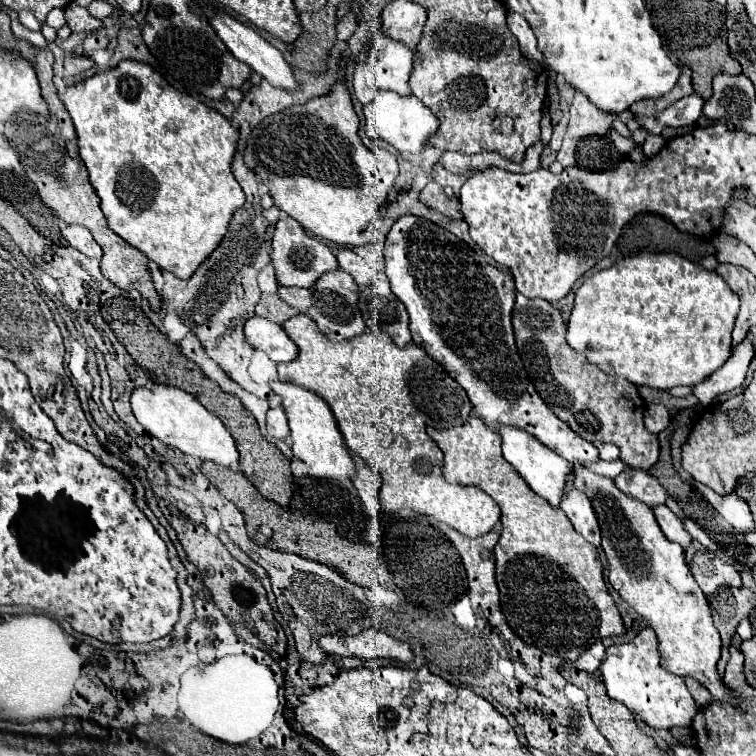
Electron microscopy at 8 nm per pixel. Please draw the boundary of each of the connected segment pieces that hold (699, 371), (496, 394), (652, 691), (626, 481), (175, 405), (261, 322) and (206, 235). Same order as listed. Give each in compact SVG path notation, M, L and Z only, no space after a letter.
M644 252L638 256L623 257L612 268L592 274L576 290L576 304L574 304L574 310L570 314L566 340L574 350L584 354L588 358L588 362L598 366L604 374L622 376L636 386L648 386L648 388L656 388L656 390L670 390L674 386L696 386L702 380L706 380L714 370L718 370L732 356L732 328L734 328L734 316L738 314L738 308L740 308L738 296L734 296L730 292L730 288L726 288L724 280L716 272L708 272L700 264L694 264L694 262L690 262L690 260L686 260L674 252L660 252L660 254Z
M416 216L396 220L386 240L384 258L392 292L408 308L412 342L424 348L466 390L474 410L488 426L514 424L568 462L600 460L594 444L582 440L554 416L524 370L512 328L516 286L508 270L486 262L482 254L446 228Z
M650 626L642 628L640 634L628 644L614 644L606 650L606 660L600 666L600 678L606 686L608 696L626 704L626 708L640 716L654 730L690 726L698 706L690 696L684 678L662 668L662 658L658 652L658 638Z
M634 468L624 470L614 478L614 482L622 492L626 492L628 496L634 496L636 500L644 502L650 508L654 504L666 502L666 490L646 470L634 470Z
M164 384L142 386L132 392L132 412L136 420L160 442L178 448L184 454L196 456L200 460L212 460L216 464L236 468L238 466L238 450L234 438L224 428L218 416L210 414L192 394Z
M252 316L244 324L244 332L246 332L248 342L254 348L264 350L268 354L268 358L278 362L278 364L280 362L290 362L298 356L298 346L284 332L284 328L270 322L270 320L266 320L266 318Z
M122 60L106 72L68 86L64 106L76 128L78 154L102 200L100 206L108 226L156 262L160 270L190 278L220 244L232 212L246 200L230 170L238 130L220 112L186 92L178 92L152 66L136 60Z

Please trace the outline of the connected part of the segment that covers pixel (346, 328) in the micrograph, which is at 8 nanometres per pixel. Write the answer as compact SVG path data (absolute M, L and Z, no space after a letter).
M334 270L322 274L322 278L314 284L314 288L278 288L278 294L284 302L298 308L302 314L310 314L318 328L330 338L330 340L348 340L364 332L364 320L358 310L358 286L354 284L352 276L344 270Z

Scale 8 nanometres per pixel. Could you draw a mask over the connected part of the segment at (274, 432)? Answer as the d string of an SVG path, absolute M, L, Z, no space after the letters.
M270 408L266 416L266 430L270 436L286 440L288 438L288 420L282 408Z

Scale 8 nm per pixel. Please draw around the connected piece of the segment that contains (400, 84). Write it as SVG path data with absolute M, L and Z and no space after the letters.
M376 30L372 34L366 58L368 82L374 84L378 90L392 90L402 96L408 96L412 56L414 54L410 48L406 48L406 44L392 40L382 30Z

